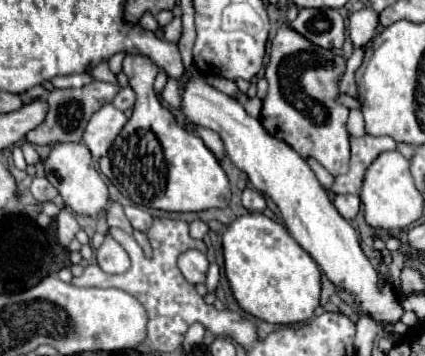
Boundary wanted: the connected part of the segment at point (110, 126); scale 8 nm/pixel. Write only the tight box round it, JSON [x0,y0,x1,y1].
[83,104,127,160]

